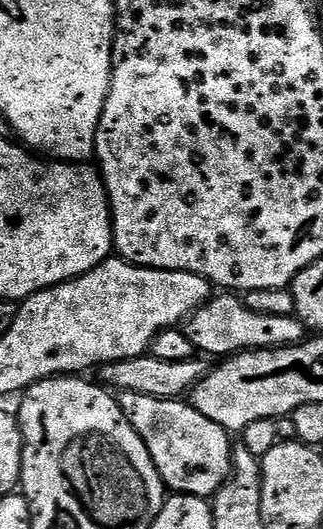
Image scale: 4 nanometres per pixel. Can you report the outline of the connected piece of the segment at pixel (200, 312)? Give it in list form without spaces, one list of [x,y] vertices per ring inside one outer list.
[[[218,293],[207,299],[185,324],[186,335],[199,352],[217,357],[229,357],[239,351],[257,351],[268,347],[292,347],[307,338],[307,328],[294,315],[268,317],[252,313],[245,302],[234,293]]]

